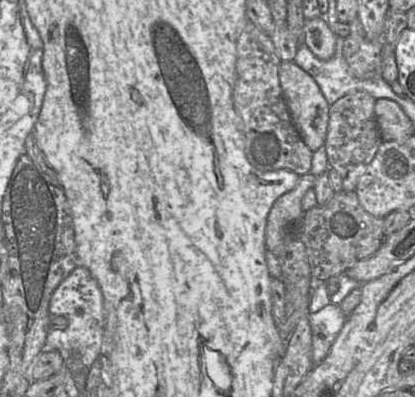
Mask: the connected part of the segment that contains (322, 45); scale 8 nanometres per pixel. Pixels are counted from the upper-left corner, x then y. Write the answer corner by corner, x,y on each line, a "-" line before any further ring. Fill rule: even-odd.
319,16
306,20
303,28
305,44
321,60
330,59
336,49
337,35
325,18

